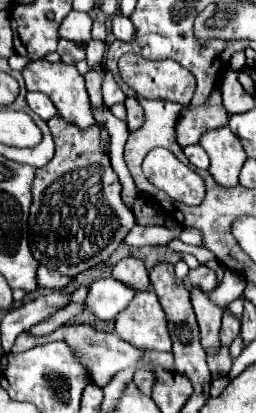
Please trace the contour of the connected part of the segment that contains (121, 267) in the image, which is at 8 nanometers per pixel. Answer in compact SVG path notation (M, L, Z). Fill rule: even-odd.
M126 257L118 261L112 269L112 277L118 279L120 283L132 287L134 291L146 291L150 289L150 279L144 263L136 257Z

